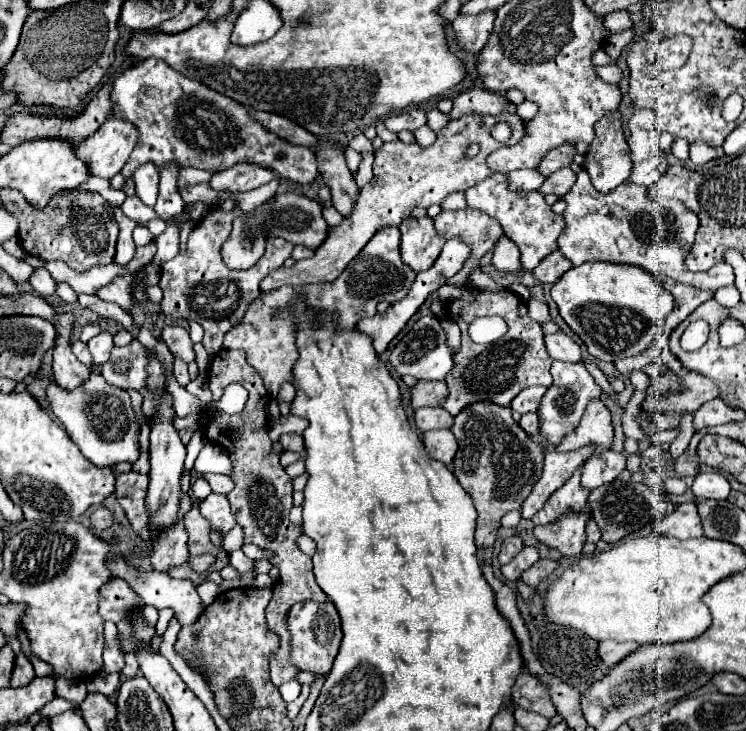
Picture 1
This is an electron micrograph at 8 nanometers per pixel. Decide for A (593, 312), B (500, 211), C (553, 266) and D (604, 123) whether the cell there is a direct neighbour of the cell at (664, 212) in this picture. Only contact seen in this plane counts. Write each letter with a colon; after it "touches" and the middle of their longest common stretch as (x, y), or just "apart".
A: touches (617, 263)
B: touches (563, 230)
C: touches (565, 256)
D: touches (598, 189)

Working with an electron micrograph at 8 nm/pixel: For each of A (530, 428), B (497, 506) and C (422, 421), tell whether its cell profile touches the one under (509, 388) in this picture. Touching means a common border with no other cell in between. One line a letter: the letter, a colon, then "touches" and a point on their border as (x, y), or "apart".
A: apart
B: touches (482, 400)
C: touches (447, 411)

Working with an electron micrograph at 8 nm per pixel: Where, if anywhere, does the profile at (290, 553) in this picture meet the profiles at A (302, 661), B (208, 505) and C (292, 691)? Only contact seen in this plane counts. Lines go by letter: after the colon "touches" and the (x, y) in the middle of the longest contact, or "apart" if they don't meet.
A: touches (291, 632)
B: touches (231, 510)
C: touches (286, 682)

